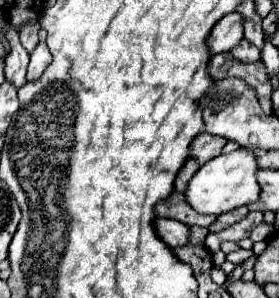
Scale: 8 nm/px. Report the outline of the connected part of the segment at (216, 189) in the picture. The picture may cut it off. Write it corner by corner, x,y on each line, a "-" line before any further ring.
239,147
233,153
221,153
215,159
211,159
209,163
205,163
195,173
195,177
191,179
191,183
185,191
185,199
197,213
205,213
205,215
221,215
231,209
255,203
255,201
259,201
259,193
261,193
261,185
257,181
259,169
261,167
251,149

